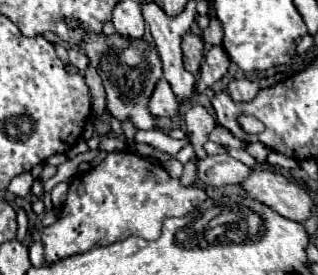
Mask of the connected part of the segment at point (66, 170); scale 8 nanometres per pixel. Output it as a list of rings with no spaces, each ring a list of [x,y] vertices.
[[[89,150],[86,153],[79,154],[73,159],[68,159],[65,163],[57,167],[56,174],[43,183],[45,192],[51,192],[60,182],[70,182],[77,173],[80,163],[90,163],[99,153],[99,150]]]

